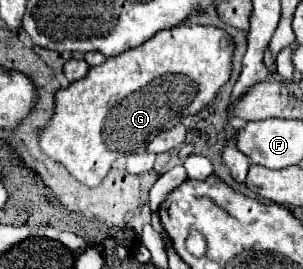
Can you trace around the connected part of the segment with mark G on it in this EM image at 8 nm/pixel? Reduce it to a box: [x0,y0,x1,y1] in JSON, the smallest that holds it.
[39,25,235,187]

